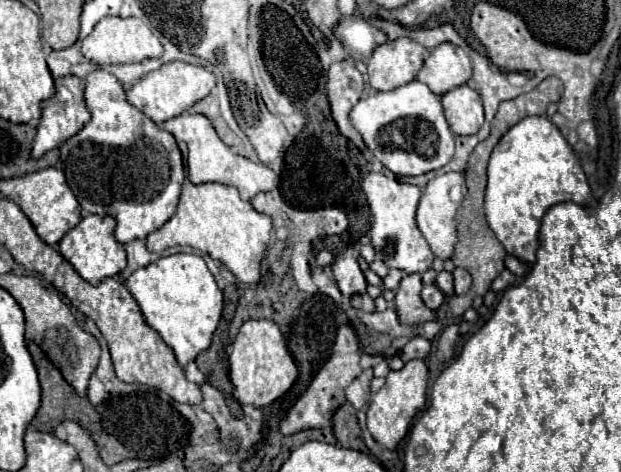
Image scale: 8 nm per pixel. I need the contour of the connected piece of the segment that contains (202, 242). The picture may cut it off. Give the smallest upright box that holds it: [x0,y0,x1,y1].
[146,181,272,285]

